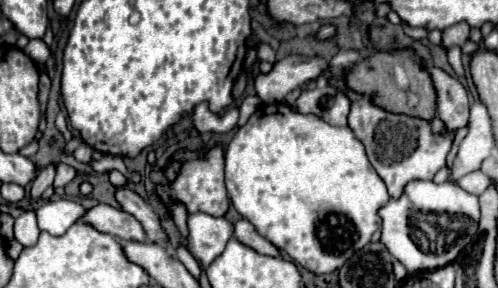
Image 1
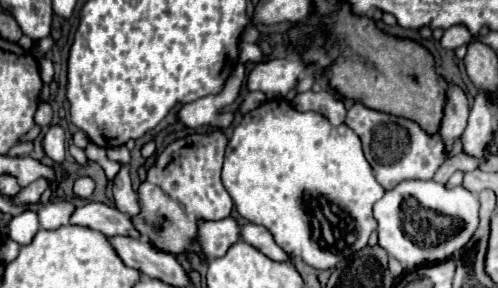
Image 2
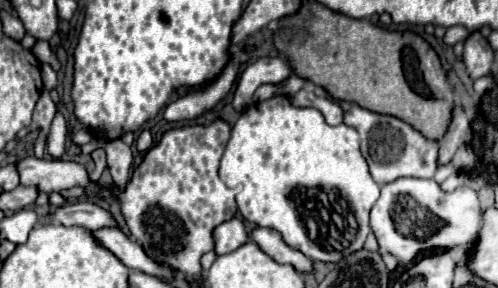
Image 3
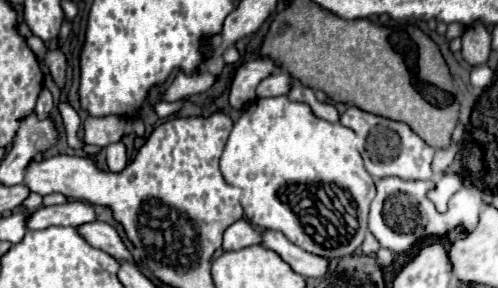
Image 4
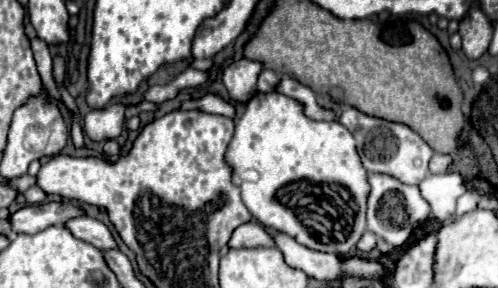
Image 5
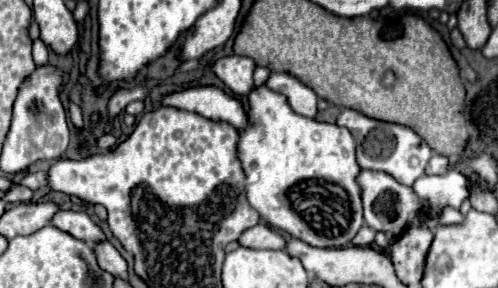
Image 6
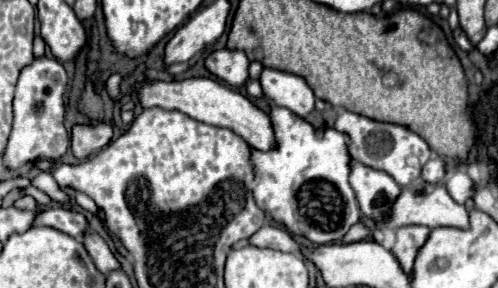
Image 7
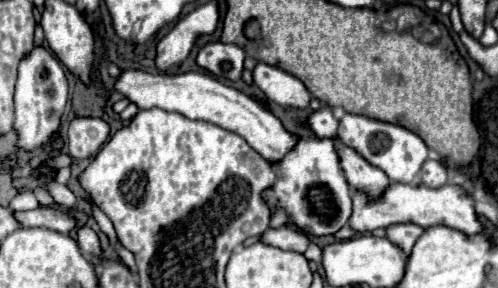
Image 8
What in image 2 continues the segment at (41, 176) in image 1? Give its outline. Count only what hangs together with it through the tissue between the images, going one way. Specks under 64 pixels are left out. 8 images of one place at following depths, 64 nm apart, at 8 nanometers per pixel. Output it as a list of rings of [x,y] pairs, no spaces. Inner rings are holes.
[[[46,178],[34,180],[30,186],[22,188],[20,194],[12,198],[12,202],[14,202],[14,204],[38,204],[42,192],[44,192],[48,186],[50,186],[50,180],[46,180]]]

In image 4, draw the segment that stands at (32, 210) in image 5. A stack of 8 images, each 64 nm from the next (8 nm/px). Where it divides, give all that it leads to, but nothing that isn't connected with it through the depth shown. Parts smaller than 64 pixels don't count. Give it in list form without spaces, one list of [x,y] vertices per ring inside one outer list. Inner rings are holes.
[[[70,200],[60,206],[42,206],[28,220],[30,230],[42,230],[48,226],[80,226],[96,222],[94,206],[80,200]]]

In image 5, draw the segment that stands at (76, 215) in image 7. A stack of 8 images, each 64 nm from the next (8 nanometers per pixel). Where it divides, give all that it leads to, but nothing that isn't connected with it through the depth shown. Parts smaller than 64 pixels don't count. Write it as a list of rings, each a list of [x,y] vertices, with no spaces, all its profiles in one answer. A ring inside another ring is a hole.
[[[80,216],[80,218],[74,218],[66,224],[66,228],[80,240],[96,246],[98,250],[112,250],[112,248],[118,248],[110,228],[100,222],[100,220],[94,220],[90,216]]]

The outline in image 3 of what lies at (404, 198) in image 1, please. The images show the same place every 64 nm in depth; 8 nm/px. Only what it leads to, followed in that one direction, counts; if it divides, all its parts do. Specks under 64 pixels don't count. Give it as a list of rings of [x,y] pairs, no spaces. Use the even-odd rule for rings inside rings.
[[[400,178],[400,180],[394,180],[394,182],[382,186],[382,194],[380,194],[380,198],[376,200],[376,204],[372,206],[372,212],[370,212],[370,226],[372,226],[374,234],[376,234],[378,244],[380,244],[380,252],[390,252],[392,256],[398,258],[398,262],[404,262],[402,266],[406,266],[408,262],[412,262],[420,252],[442,252],[442,250],[450,250],[450,248],[454,248],[454,246],[464,246],[464,244],[468,244],[468,242],[478,234],[478,230],[480,230],[480,222],[482,222],[482,220],[480,220],[478,194],[476,194],[472,188],[462,186],[462,188],[456,188],[454,192],[444,192],[434,180],[420,180],[420,178]]]

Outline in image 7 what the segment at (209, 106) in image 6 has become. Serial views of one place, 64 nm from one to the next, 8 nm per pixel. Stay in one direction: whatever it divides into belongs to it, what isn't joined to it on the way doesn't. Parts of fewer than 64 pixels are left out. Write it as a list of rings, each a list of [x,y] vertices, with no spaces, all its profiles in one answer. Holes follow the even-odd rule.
[[[192,78],[182,82],[156,82],[156,84],[140,84],[138,100],[144,108],[160,106],[164,110],[180,110],[200,122],[224,126],[242,136],[248,144],[258,150],[268,150],[274,146],[274,130],[266,112],[262,112],[252,100],[242,96],[238,90],[232,90],[210,78]]]

